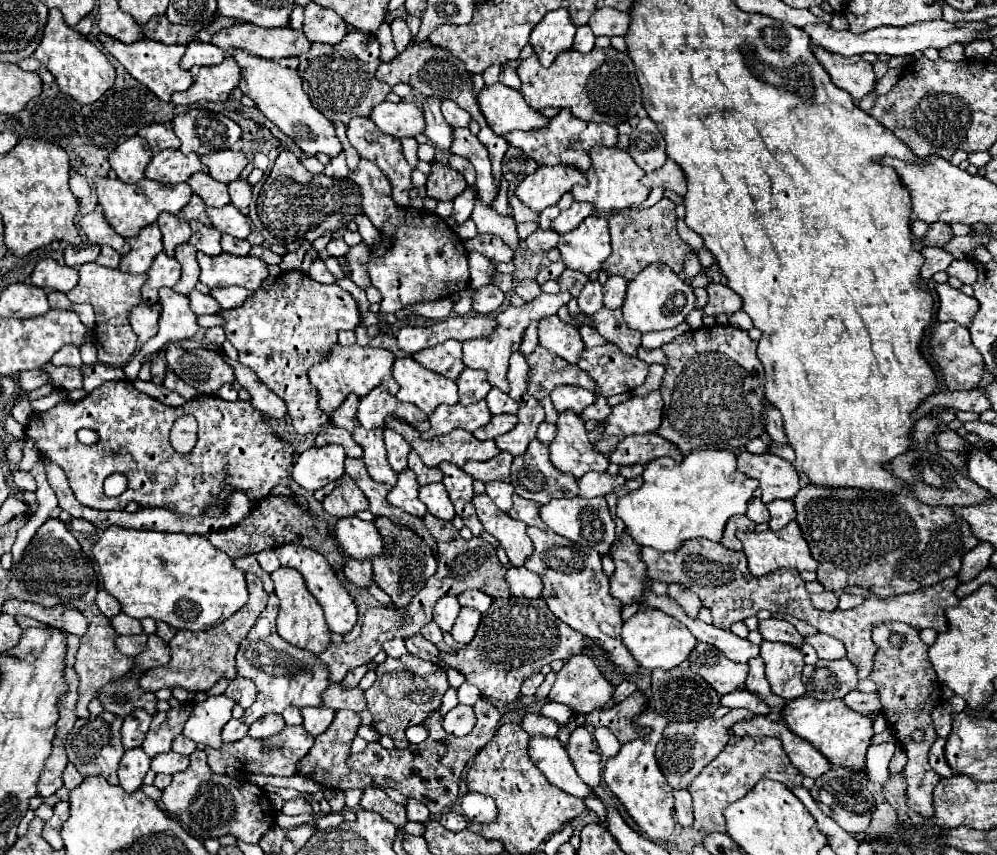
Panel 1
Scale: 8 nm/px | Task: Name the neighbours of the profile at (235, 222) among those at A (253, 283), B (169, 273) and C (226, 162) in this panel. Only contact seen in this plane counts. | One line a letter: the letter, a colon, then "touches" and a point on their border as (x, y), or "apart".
A: apart
B: apart
C: apart

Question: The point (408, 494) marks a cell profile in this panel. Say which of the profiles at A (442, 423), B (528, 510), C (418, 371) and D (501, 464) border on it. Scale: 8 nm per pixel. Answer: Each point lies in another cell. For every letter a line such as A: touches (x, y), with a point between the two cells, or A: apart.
A: apart
B: apart
C: apart
D: apart

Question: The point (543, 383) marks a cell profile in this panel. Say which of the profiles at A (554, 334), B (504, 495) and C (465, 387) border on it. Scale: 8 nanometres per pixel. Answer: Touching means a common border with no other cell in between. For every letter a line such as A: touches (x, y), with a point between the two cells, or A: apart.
A: touches (557, 355)
B: apart
C: apart

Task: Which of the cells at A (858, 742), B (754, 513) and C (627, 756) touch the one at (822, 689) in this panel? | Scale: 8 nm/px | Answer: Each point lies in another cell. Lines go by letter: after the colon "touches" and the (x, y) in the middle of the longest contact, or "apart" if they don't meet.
A: touches (823, 699)
B: apart
C: apart

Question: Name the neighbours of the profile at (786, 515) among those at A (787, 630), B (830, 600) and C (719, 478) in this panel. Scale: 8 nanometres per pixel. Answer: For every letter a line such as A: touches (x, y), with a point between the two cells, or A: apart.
A: apart
B: apart
C: apart

